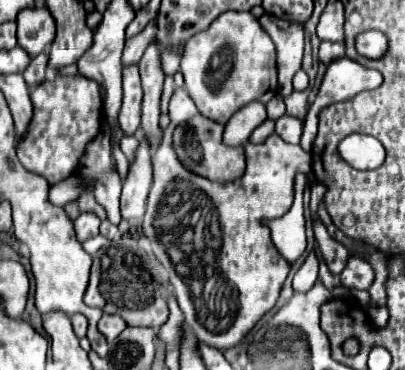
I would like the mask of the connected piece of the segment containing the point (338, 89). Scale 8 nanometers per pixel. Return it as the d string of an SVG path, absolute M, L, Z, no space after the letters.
M348 57L336 59L328 65L328 71L322 79L320 91L316 95L316 101L310 105L306 121L304 121L304 133L302 133L302 149L310 151L312 143L318 133L318 113L322 107L328 107L338 101L352 99L356 93L370 91L382 85L382 75L376 69L364 67Z

